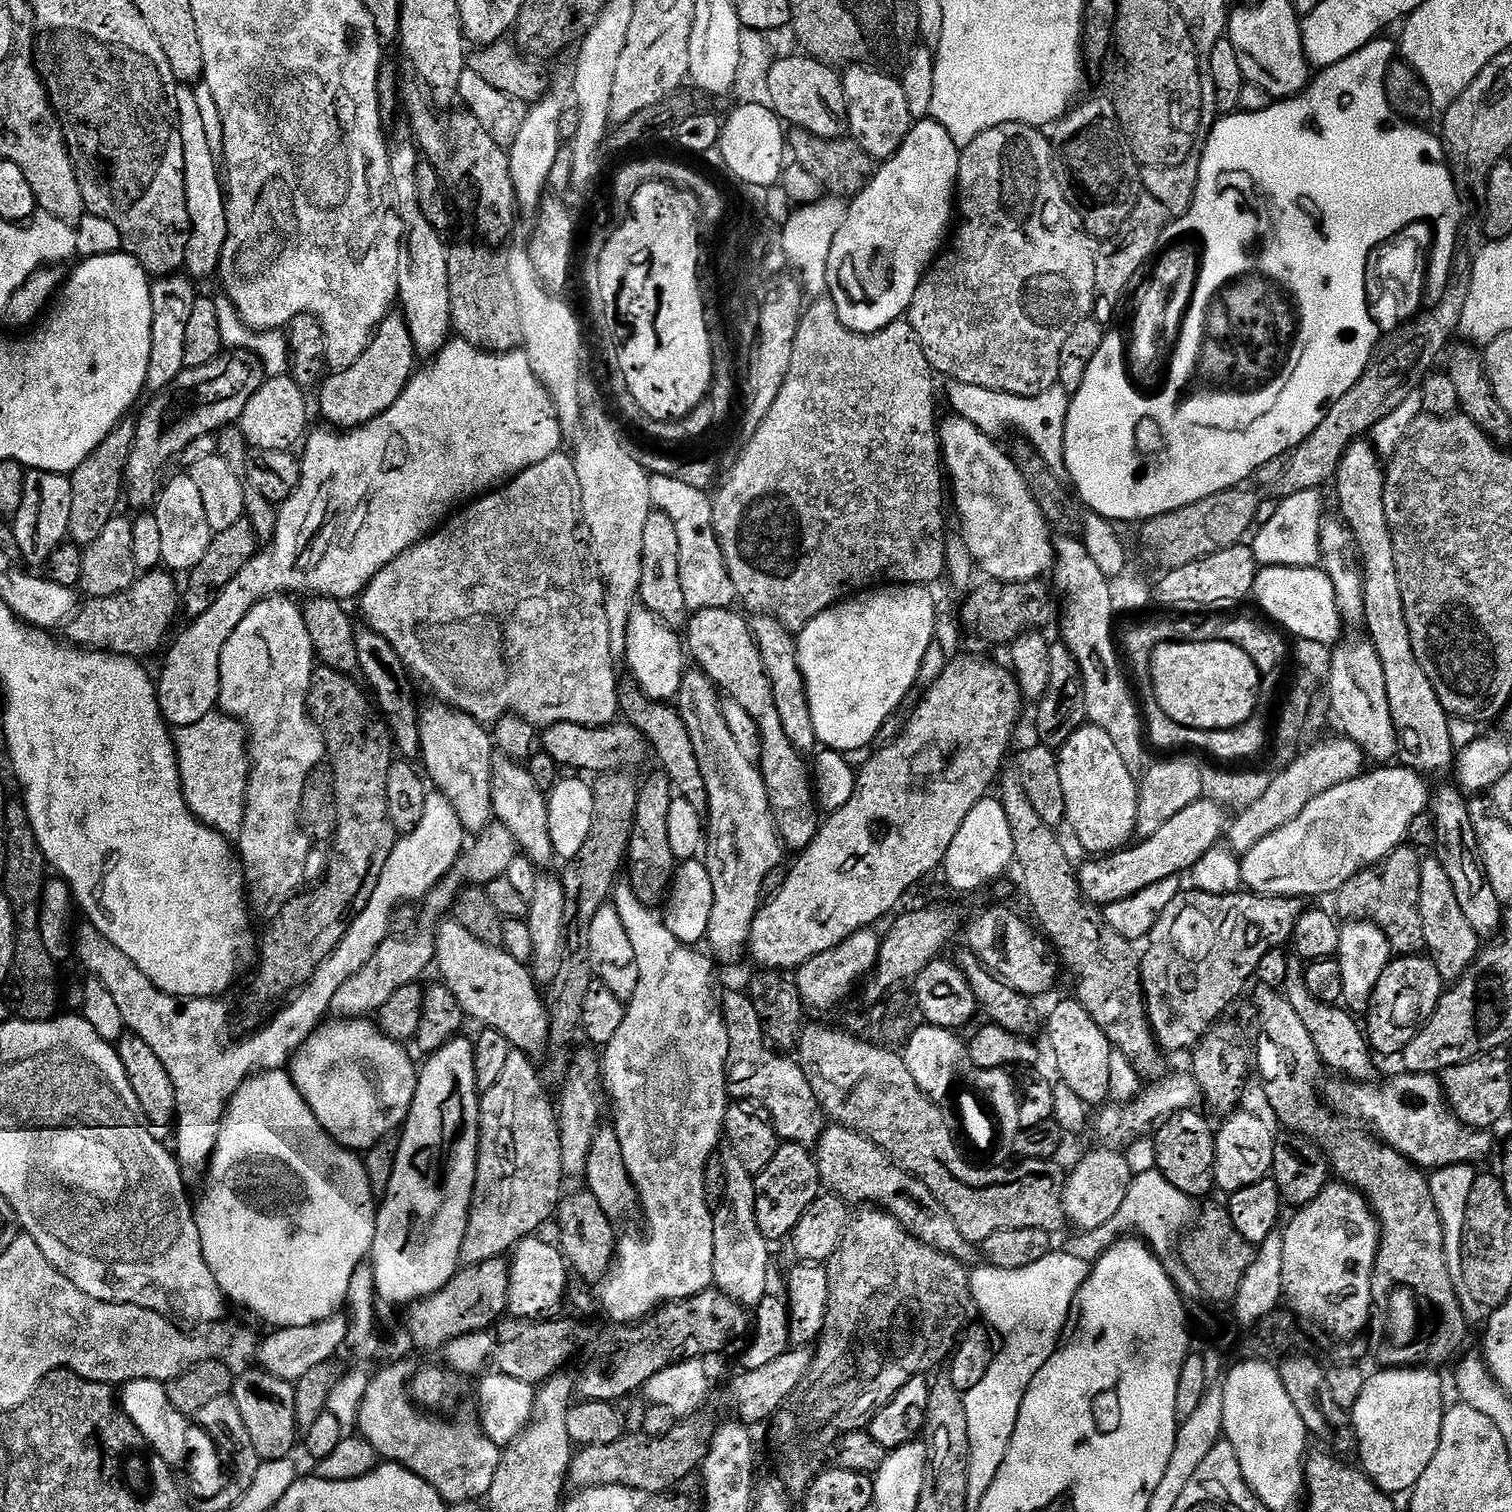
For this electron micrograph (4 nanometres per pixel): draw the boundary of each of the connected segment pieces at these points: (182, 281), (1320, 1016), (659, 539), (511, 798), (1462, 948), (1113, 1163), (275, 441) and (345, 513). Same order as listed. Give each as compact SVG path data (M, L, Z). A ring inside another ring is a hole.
M173 274L157 279L152 285L154 318L150 326L150 370L146 370L146 388L149 393L165 392L186 369L186 326L190 310L198 298L193 281L184 274Z
M1292 958L1288 962L1288 973L1286 982L1282 985L1282 994L1290 1006L1294 1006L1298 1018L1302 1021L1302 1026L1306 1026L1306 1031L1310 1033L1310 1038L1314 1041L1314 1050L1320 1055L1325 1069L1333 1068L1333 1073L1344 1078L1351 1078L1357 1082L1364 1082L1369 1079L1372 1072L1373 1053L1367 1035L1362 1031L1362 1024L1351 1016L1353 1013L1347 1007L1318 1002L1314 994L1304 981L1305 965L1299 959Z
M654 510L646 518L646 527L642 533L642 582L638 600L643 607L662 618L665 624L673 626L683 625L690 615L685 595L682 594L679 556L677 527L666 513Z
M507 758L493 763L492 807L495 819L510 830L521 853L527 856L537 869L551 869L548 867L551 866L552 860L557 859L557 855L550 840L547 795L534 781L525 765Z
M1435 858L1420 860L1420 913L1422 914L1422 934L1427 955L1436 963L1438 974L1445 982L1455 982L1467 968L1472 967L1476 953L1482 947L1481 937L1466 922L1462 906L1454 894L1454 885L1446 875L1442 862Z
M1096 1150L1086 1155L1075 1166L1066 1182L1063 1196L1061 1193L1060 1202L1062 1200L1067 1216L1078 1226L1077 1229L1096 1229L1116 1214L1128 1192L1132 1178L1133 1173L1125 1155L1114 1155L1108 1150Z
M285 374L270 377L257 387L256 392L246 402L246 410L242 410L238 427L247 442L249 449L256 452L266 450L282 450L287 452L295 449L305 439L309 431L308 400L305 389L301 388L291 375Z
M452 338L438 355L431 357L430 362L425 364L428 365L425 368L423 365L408 381L408 385L404 387L398 398L398 402L394 402L394 406L390 406L390 410L386 410L378 418L366 422L360 428L333 430L331 427L323 426L324 428L318 429L317 432L312 430L307 433L302 444L304 456L299 457L300 485L290 493L287 500L279 505L276 513L276 529L270 541L270 547L276 552L265 552L264 550L246 562L242 570L234 575L234 580L216 594L213 605L205 613L195 617L191 621L192 625L173 642L172 649L169 650L168 657L164 660L164 669L160 672L160 680L158 676L158 695L164 719L173 729L190 726L217 711L220 702L222 646L226 646L230 634L234 634L234 630L238 630L238 622L242 622L242 618L246 618L246 614L250 614L254 610L254 606L258 606L258 602L284 593L296 594L292 592L308 592L309 597L329 596L331 600L341 602L348 602L351 596L353 598L359 597L367 588L368 583L387 564L394 562L403 552L410 550L421 540L431 536L453 515L457 506L467 505L469 502L491 493L493 489L511 480L513 476L524 472L538 462L542 462L542 458L550 458L550 454L561 451L560 435L562 435L562 429L560 419L556 416L556 407L550 394L541 386L539 378L534 374L528 361L528 355L523 350L503 354L486 352L474 347L464 339Z

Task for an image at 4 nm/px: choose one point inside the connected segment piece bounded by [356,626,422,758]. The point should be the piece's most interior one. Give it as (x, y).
(382, 667)

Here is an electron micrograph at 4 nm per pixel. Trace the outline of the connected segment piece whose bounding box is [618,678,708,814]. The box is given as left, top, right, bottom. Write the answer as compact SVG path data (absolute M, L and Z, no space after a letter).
M631 678L621 679L618 684L618 709L619 715L627 723L633 724L641 734L648 739L649 747L660 758L663 775L672 783L673 789L694 810L701 814L708 810L708 791L706 790L706 778L702 778L702 770L698 766L698 754L694 754L694 742L690 742L690 730L686 730L686 722L682 722L679 707L668 702L652 700L638 687Z

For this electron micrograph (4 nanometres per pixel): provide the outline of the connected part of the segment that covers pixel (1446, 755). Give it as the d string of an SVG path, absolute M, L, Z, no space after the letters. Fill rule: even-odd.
M1361 438L1355 440L1346 450L1342 462L1338 466L1336 475L1334 477L1334 485L1336 484L1336 500L1340 503L1339 515L1342 517L1345 524L1348 525L1352 539L1354 541L1355 551L1358 553L1359 563L1362 565L1362 575L1364 577L1364 622L1363 627L1368 628L1366 633L1367 639L1376 648L1378 658L1382 662L1382 674L1386 678L1386 698L1390 702L1390 718L1394 722L1394 734L1396 735L1396 746L1398 749L1398 760L1403 767L1412 768L1415 772L1421 774L1429 774L1428 772L1436 772L1439 768L1451 769L1454 764L1454 749L1450 740L1450 731L1448 727L1449 715L1444 711L1442 702L1438 702L1438 694L1434 690L1434 686L1430 682L1430 678L1426 678L1426 670L1422 670L1422 666L1418 662L1418 658L1414 654L1414 646L1410 642L1410 630L1406 626L1406 610L1402 610L1402 586L1398 586L1398 570L1394 566L1394 542L1392 535L1388 532L1388 523L1386 522L1386 506L1384 505L1384 473L1385 469L1382 467L1382 460L1378 457L1377 449L1373 448L1367 439Z

